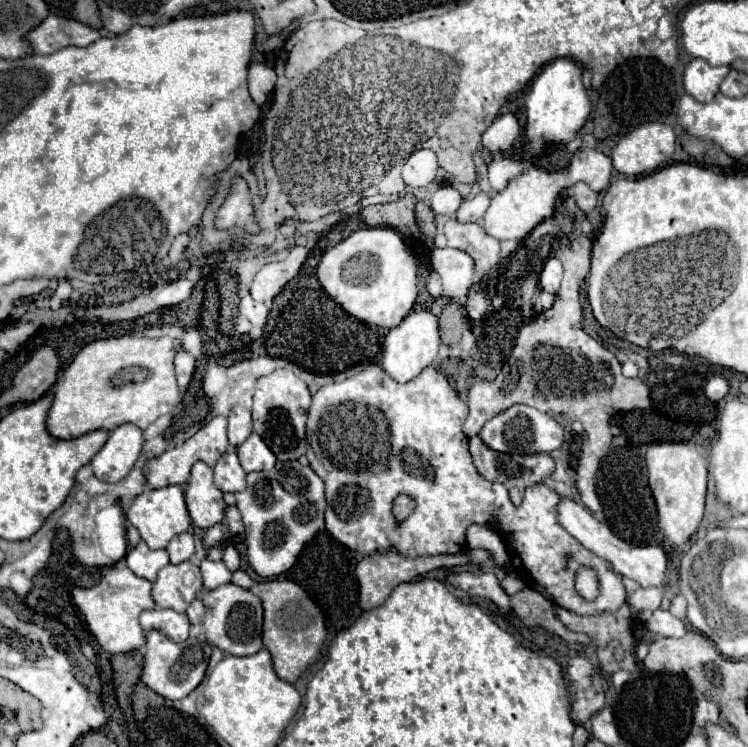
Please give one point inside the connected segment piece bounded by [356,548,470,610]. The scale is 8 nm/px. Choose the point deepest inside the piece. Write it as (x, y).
(379, 574)

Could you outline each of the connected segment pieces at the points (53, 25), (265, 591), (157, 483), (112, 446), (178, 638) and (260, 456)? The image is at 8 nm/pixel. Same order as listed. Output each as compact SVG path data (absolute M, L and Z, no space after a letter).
M48 16L32 34L28 36L34 54L54 54L66 46L88 46L100 38L100 32L62 16Z
M288 580L260 582L260 584L254 584L250 592L260 596L262 606L264 606L262 640L268 652L272 654L274 672L282 680L294 684L302 676L302 672L308 668L310 660L318 654L320 646L324 644L324 638L326 638L324 618L320 610L316 608L316 604L308 598L308 594L294 582L288 582Z
M216 416L212 418L204 428L200 428L200 432L196 432L192 438L188 438L184 444L172 448L172 450L166 450L164 454L156 456L156 458L150 458L146 464L144 464L144 480L148 484L150 490L156 490L156 488L164 488L164 486L172 486L172 484L188 484L188 476L190 476L190 468L194 462L202 460L206 462L210 468L216 464L216 460L228 450L228 436L226 436L226 426L228 426L228 420L224 416Z
M122 424L110 432L108 442L92 458L94 476L102 482L120 482L134 466L144 444L142 430L136 424Z
M154 608L154 610L144 610L140 614L140 624L142 628L148 630L162 630L168 638L174 642L182 642L188 638L190 622L188 616L182 612L176 612L172 608Z
M250 434L236 450L238 450L240 464L246 472L272 470L276 464L276 456L270 452L270 448L256 434Z

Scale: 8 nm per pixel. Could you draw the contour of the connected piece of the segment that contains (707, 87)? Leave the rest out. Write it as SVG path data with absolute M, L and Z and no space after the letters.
M694 58L684 72L684 88L698 102L708 102L718 94L718 88L728 72L728 66L710 66L704 64L704 60Z

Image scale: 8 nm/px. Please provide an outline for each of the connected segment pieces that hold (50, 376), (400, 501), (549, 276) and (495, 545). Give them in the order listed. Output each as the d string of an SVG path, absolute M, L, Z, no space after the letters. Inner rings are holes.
M40 348L24 366L18 370L14 376L14 384L8 390L8 404L12 402L34 402L40 396L44 396L52 384L56 382L56 372L58 372L58 360L54 350L48 348L50 354L46 354L46 348ZM46 356L52 358L46 362Z
M398 496L398 498L394 500L394 516L396 516L396 520L400 522L400 520L404 520L406 516L410 516L414 506L416 506L416 502L412 500L412 496Z
M552 256L544 264L544 270L542 270L542 276L540 276L540 286L546 292L556 294L558 288L560 288L560 280L562 280L562 262L556 256Z
M472 524L466 530L466 546L468 548L486 548L486 550L490 550L490 554L494 556L494 560L500 566L504 566L506 560L508 560L508 552L506 552L504 540L488 524Z

